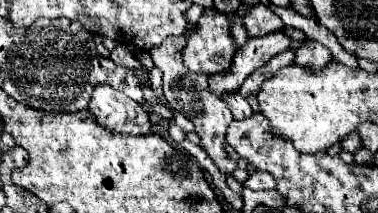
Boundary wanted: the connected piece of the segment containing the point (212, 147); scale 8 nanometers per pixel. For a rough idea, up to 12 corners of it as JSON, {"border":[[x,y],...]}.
{"border":[[185,38],[149,54],[163,72],[167,102],[195,124],[201,148],[221,174],[233,116],[209,92],[207,76],[181,62]]}

